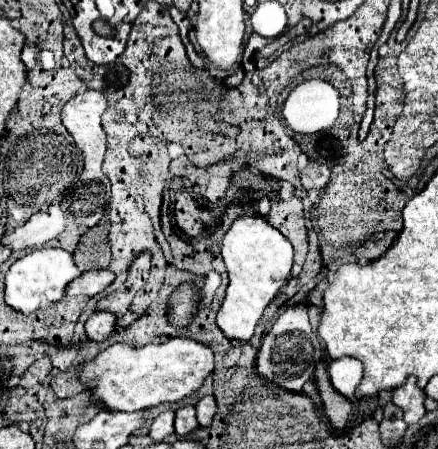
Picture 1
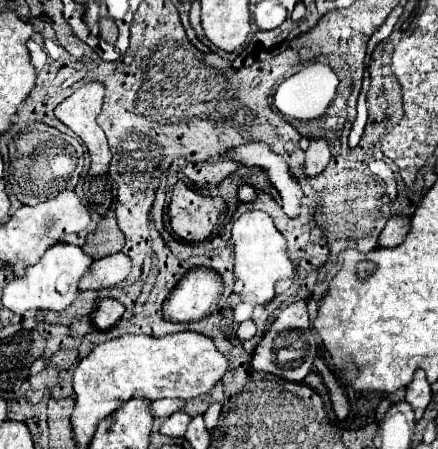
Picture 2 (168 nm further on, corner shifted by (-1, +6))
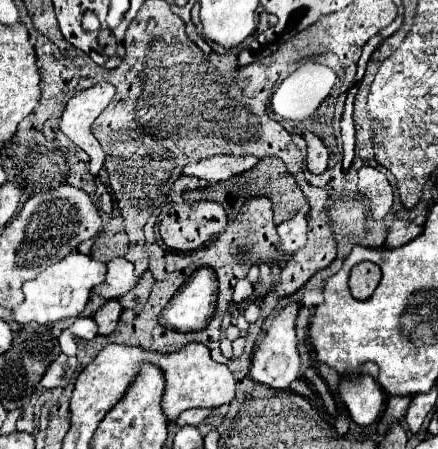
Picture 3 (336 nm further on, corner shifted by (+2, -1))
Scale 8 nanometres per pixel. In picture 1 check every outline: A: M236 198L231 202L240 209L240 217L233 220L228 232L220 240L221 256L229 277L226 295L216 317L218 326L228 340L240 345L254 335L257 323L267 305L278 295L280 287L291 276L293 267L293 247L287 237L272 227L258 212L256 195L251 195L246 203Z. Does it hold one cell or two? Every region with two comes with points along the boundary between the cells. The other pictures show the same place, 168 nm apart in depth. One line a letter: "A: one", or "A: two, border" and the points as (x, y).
A: one

